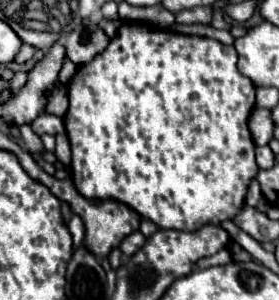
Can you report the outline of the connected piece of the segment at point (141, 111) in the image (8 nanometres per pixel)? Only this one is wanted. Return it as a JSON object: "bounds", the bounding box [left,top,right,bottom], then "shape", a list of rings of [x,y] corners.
{"bounds":[65,23,259,231],"shape":[[[125,23],[117,37],[111,39],[107,49],[97,55],[91,63],[81,65],[73,79],[69,81],[69,111],[65,115],[65,129],[71,141],[71,175],[79,189],[79,193],[87,199],[115,199],[131,209],[135,209],[143,219],[151,219],[161,229],[179,229],[179,231],[197,231],[203,225],[217,225],[225,219],[233,219],[245,201],[247,187],[251,179],[257,175],[259,167],[255,163],[255,145],[251,141],[247,119],[255,103],[255,85],[251,79],[243,77],[237,69],[237,55],[231,45],[223,45],[215,39],[179,35],[173,31],[153,29],[149,25]]]}

